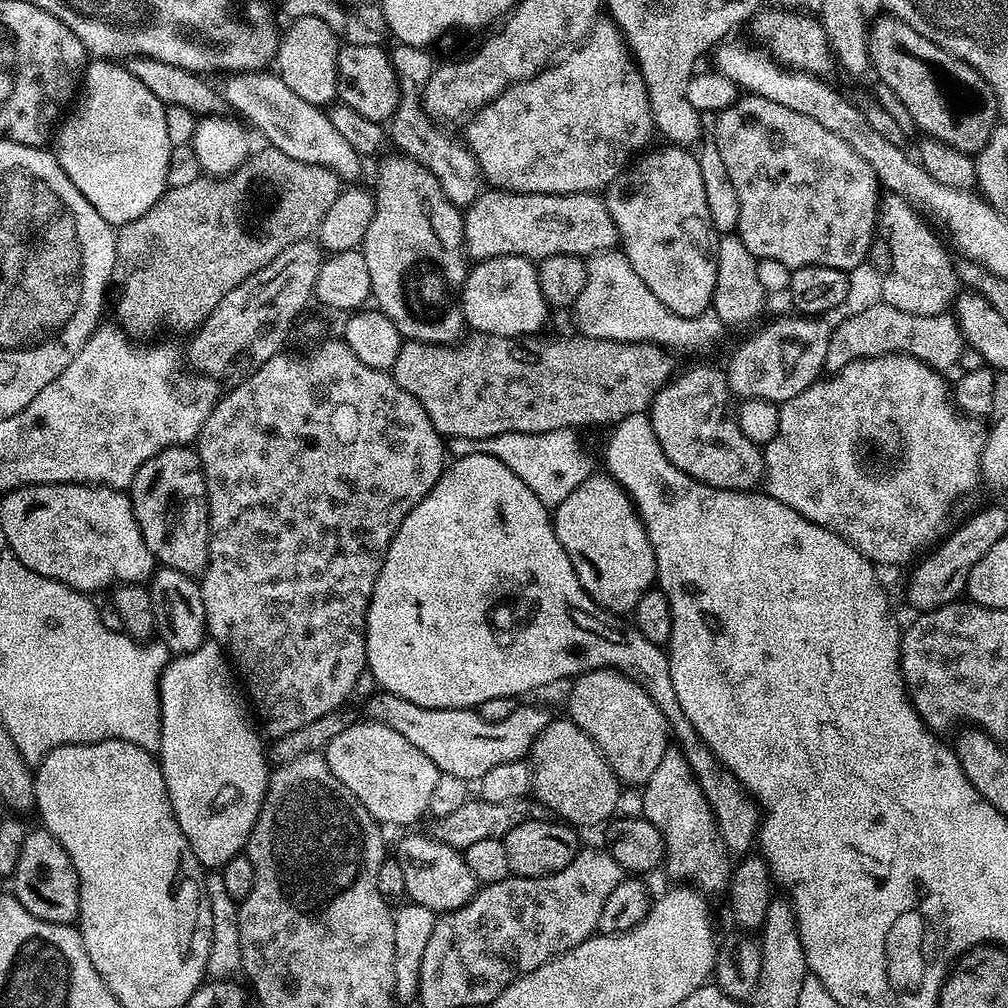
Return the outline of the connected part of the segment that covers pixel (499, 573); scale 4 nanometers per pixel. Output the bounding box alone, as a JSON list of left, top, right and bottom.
[366,453,673,710]

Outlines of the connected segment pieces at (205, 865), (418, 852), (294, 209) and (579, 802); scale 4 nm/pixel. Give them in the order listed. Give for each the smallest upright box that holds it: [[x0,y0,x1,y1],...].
[[158,639,270,870],[394,834,478,914],[112,146,342,337],[530,719,622,829]]

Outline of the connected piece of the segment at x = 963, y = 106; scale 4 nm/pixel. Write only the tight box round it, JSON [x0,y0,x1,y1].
[868,14,998,154]

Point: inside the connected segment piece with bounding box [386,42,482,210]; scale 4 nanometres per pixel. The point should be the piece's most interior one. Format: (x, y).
(418, 137)

